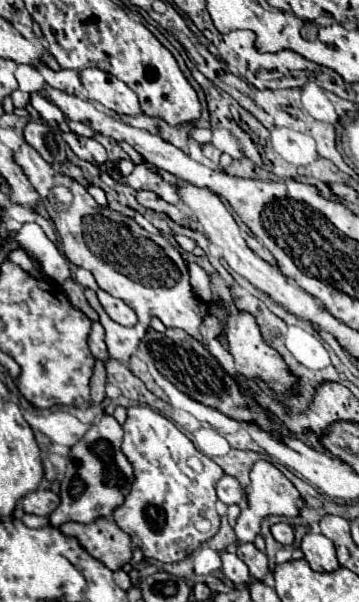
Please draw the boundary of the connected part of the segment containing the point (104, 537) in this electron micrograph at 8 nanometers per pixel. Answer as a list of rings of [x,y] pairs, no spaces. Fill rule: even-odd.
[[[96,518],[90,524],[66,522],[60,526],[60,530],[68,536],[78,538],[84,550],[106,564],[110,570],[118,570],[132,560],[134,546],[130,542],[130,536],[118,528],[112,518]]]

